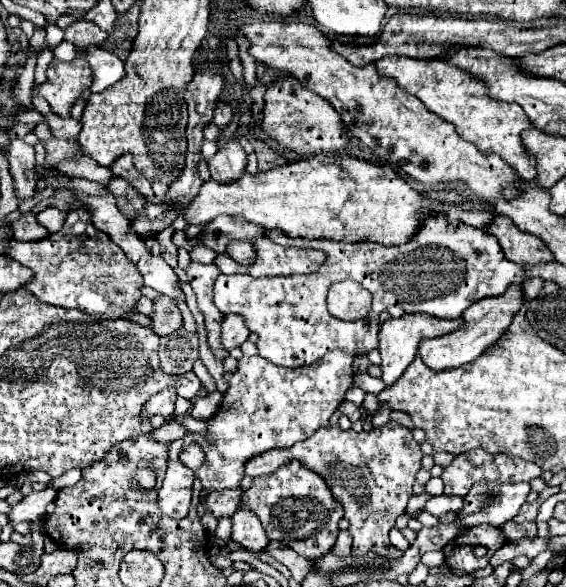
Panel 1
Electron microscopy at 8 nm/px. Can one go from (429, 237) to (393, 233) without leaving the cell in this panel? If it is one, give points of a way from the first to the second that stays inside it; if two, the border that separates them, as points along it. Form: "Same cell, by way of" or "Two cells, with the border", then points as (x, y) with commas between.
Two cells, with the border (355, 243), (370, 241), (389, 247), (405, 244), (419, 234), (423, 219), (428, 216), (442, 215), (451, 223), (462, 222), (462, 224), (467, 225)

